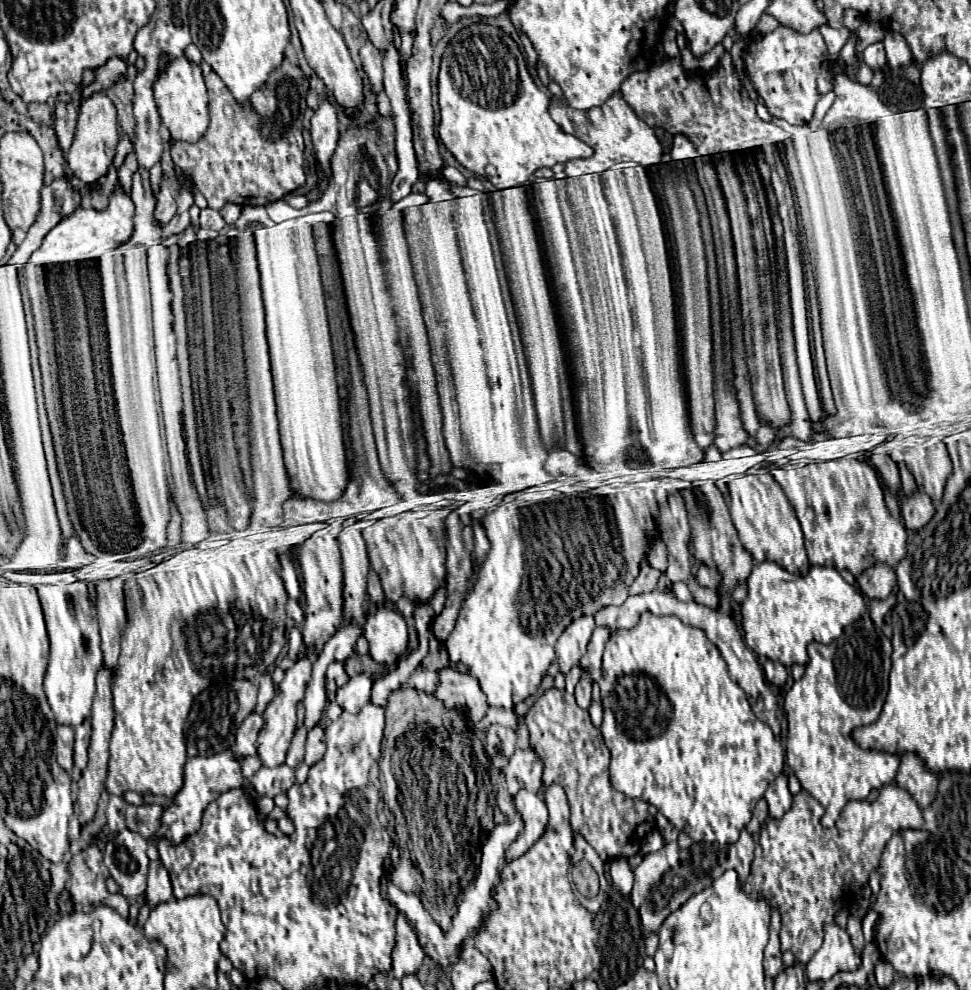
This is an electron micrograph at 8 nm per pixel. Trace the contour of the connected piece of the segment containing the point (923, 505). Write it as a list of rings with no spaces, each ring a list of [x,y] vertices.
[[[918,490],[910,498],[906,498],[902,504],[902,518],[904,518],[904,526],[908,530],[914,530],[914,532],[920,530],[922,526],[926,526],[930,522],[932,516],[934,516],[934,504],[932,504],[930,496],[926,496],[922,490]]]

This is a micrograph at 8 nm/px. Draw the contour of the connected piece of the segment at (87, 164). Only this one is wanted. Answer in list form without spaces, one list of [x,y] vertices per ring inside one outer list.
[[[94,92],[90,98],[86,98],[78,112],[78,124],[74,142],[68,150],[66,162],[68,168],[86,184],[94,184],[98,178],[102,178],[108,172],[108,166],[112,164],[112,158],[116,154],[118,146],[118,122],[116,122],[116,108],[110,102],[110,98],[104,92]]]

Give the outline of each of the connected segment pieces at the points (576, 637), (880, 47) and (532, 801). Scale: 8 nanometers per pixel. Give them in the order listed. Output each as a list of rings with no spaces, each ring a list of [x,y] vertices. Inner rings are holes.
[[[580,616],[574,620],[556,642],[556,664],[560,672],[566,674],[572,666],[576,666],[582,658],[582,642],[588,642],[594,632],[594,616]]]
[[[874,42],[874,44],[866,46],[866,48],[864,48],[864,52],[862,52],[862,60],[864,60],[872,70],[882,68],[882,64],[886,64],[884,44],[882,44],[882,42]]]
[[[520,790],[514,796],[516,810],[520,812],[520,816],[524,820],[524,832],[510,844],[510,848],[506,852],[508,860],[520,858],[544,834],[544,830],[548,826],[546,802],[542,798],[538,798],[538,796],[540,794],[534,794],[534,792],[528,792],[528,790]]]

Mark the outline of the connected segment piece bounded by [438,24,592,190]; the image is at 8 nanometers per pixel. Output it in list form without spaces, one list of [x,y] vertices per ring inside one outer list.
[[[472,24],[462,28],[448,44],[442,56],[438,74],[438,104],[440,126],[438,136],[448,152],[470,172],[486,176],[498,190],[524,186],[538,168],[552,168],[558,162],[572,158],[588,158],[592,148],[562,132],[562,128],[548,114],[548,96],[534,84],[524,54],[518,44],[500,28],[488,24]]]

